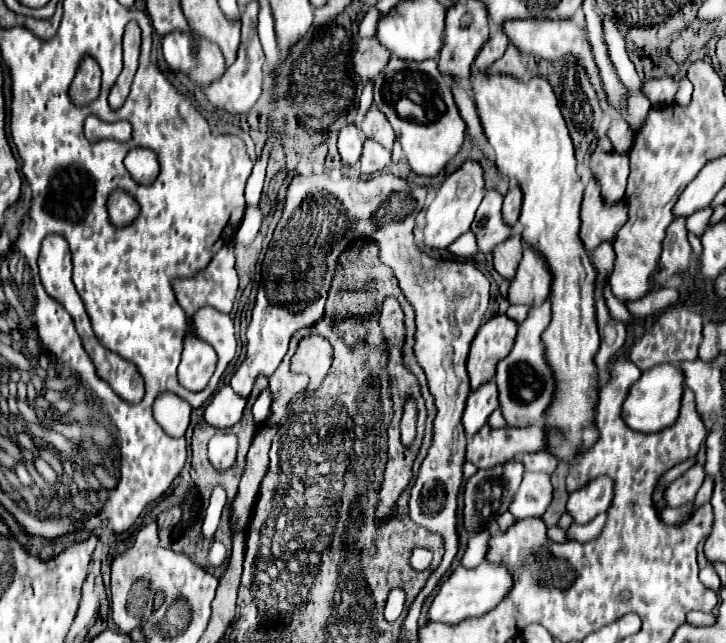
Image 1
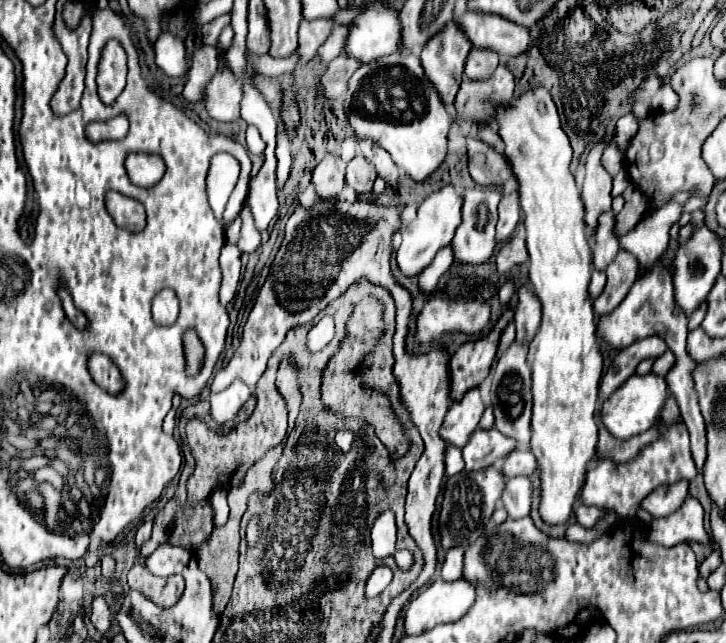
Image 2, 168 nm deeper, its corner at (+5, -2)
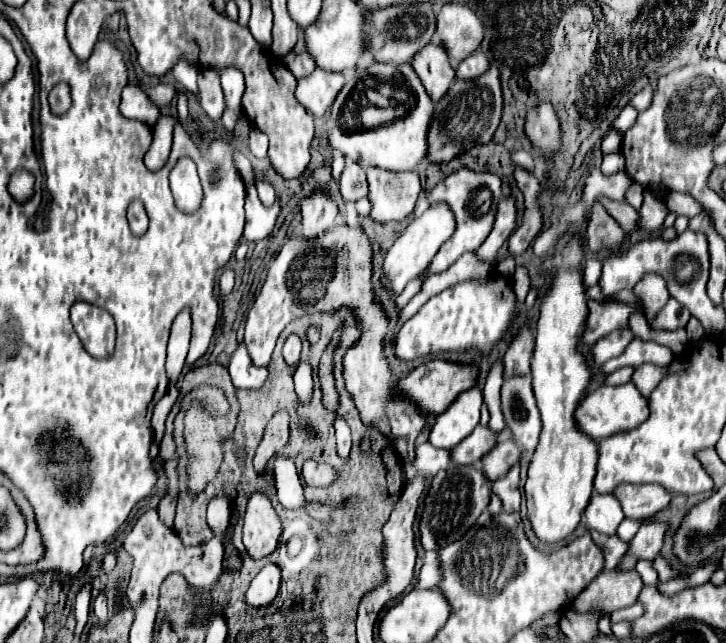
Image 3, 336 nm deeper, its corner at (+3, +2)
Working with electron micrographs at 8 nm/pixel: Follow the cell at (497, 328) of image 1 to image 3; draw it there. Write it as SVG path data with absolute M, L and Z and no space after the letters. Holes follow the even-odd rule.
M432 359L420 367L416 367L406 379L398 383L398 389L410 397L422 411L426 413L442 413L464 389L470 389L476 385L478 379L478 365L458 365L450 361Z

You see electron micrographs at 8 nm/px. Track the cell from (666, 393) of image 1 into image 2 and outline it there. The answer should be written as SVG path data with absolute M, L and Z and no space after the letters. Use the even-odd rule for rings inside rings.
M632 375L624 385L620 385L604 403L600 411L600 419L604 427L610 431L616 439L630 439L638 433L648 431L654 425L654 417L658 415L658 409L662 409L662 401L666 401L666 383L658 375Z

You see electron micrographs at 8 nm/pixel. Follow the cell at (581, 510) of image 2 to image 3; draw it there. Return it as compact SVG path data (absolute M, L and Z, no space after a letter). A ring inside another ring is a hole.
M592 495L588 509L584 511L586 529L596 529L606 535L614 535L616 527L624 519L620 501L614 495Z

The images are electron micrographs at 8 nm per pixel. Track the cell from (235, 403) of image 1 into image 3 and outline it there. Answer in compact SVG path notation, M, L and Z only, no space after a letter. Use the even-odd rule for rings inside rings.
M242 343L238 345L238 349L234 351L234 355L230 359L228 373L232 377L234 387L238 387L238 389L260 389L268 377L266 367L254 367L252 365L252 359L248 357Z

